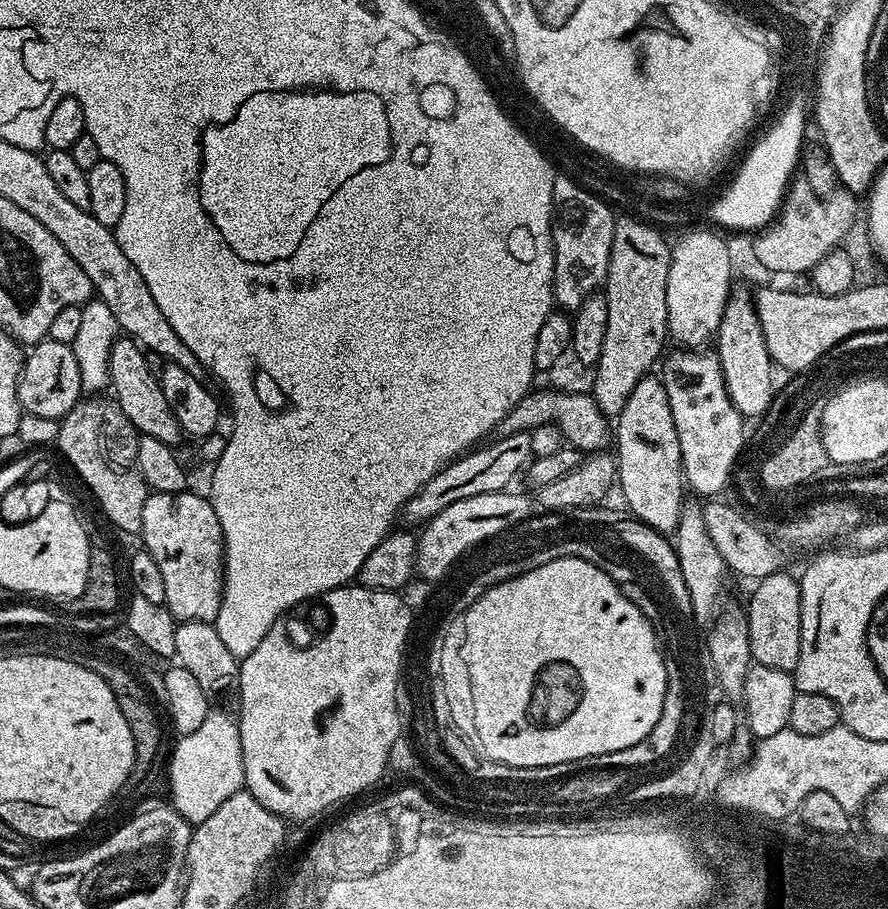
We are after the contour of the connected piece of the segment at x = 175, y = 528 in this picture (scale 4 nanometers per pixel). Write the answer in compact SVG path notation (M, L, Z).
M192 490L183 492L152 492L146 498L146 506L142 510L142 537L144 536L143 547L152 555L154 562L158 562L158 570L162 570L162 578L166 582L166 598L164 604L169 612L176 617L177 621L215 621L216 615L220 613L220 601L224 598L224 586L226 581L226 553L224 551L224 531L218 522L218 514L214 510L211 499L207 495L195 496Z

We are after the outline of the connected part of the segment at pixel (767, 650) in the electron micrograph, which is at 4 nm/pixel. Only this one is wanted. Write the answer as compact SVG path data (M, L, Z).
M777 570L755 581L752 597L746 603L750 654L753 661L774 670L795 673L798 654L802 650L802 610L800 609L800 581L795 575Z

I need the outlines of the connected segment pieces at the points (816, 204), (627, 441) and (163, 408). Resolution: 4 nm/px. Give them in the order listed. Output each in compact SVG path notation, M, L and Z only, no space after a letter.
M796 178L789 183L780 211L772 223L755 237L755 253L770 273L811 273L812 267L822 262L826 254L837 251L843 245L840 243L847 238L856 220L857 197L847 190L839 194L840 204L831 204L831 199L818 196L805 179Z
M659 375L643 376L630 398L626 398L626 406L614 424L614 448L615 444L618 492L620 488L628 503L628 512L656 532L675 533L680 509L686 500L686 481L678 430L674 430L674 414L670 414L670 398L666 398L666 386Z
M118 338L113 342L109 374L111 387L116 387L114 399L119 404L122 414L130 418L140 436L158 438L158 442L169 446L176 446L176 443L182 440L178 422L166 402L166 394L162 394L159 379L151 373L145 349L135 339Z

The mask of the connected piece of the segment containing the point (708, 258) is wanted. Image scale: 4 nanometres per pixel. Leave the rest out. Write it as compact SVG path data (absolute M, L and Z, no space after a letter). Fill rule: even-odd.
M704 228L684 233L673 243L670 271L667 275L666 308L671 341L684 348L700 348L715 337L721 324L725 303L731 293L727 239Z

